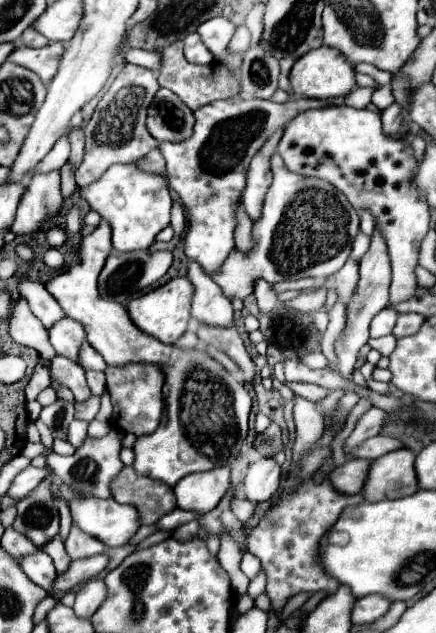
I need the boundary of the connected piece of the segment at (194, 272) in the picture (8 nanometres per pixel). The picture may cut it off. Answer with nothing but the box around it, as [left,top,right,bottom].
[188,261,234,327]

